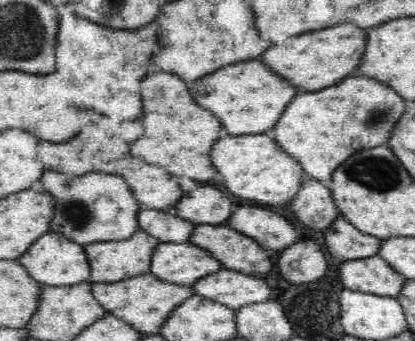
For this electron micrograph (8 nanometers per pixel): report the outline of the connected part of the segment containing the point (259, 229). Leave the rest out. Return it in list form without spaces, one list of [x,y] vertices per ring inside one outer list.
[[[235,207],[225,226],[254,239],[263,249],[276,255],[301,236],[285,216],[260,207]]]

